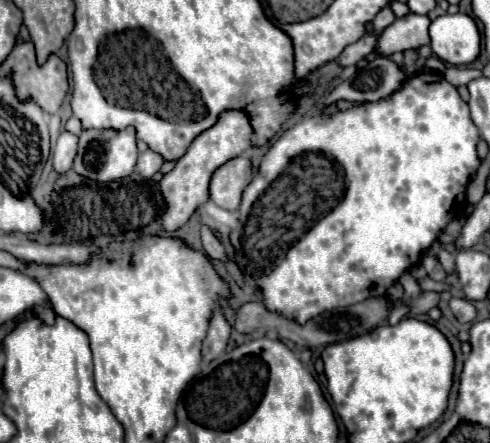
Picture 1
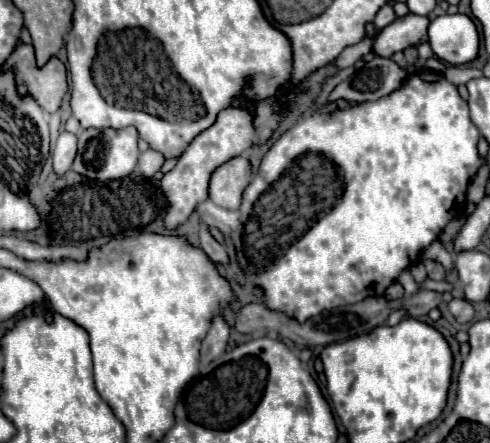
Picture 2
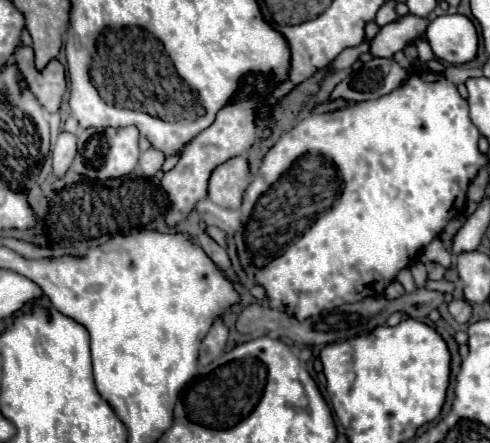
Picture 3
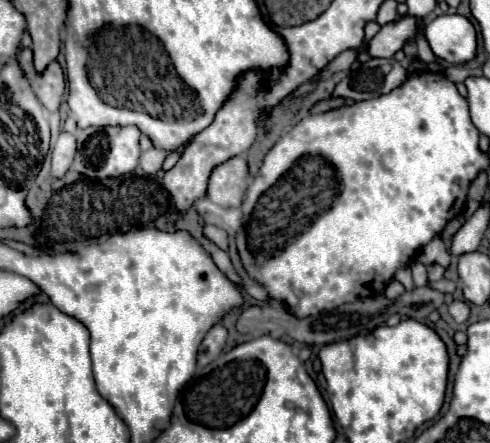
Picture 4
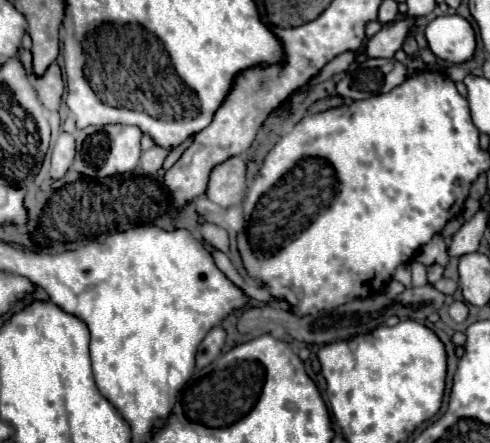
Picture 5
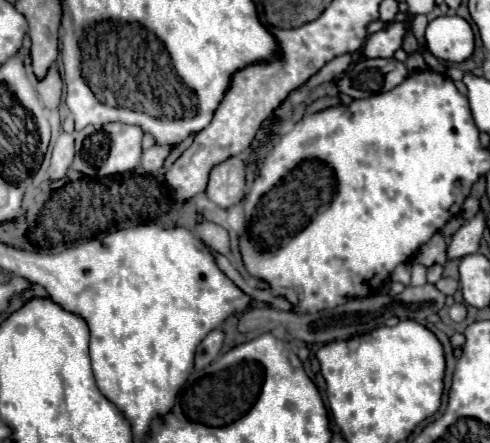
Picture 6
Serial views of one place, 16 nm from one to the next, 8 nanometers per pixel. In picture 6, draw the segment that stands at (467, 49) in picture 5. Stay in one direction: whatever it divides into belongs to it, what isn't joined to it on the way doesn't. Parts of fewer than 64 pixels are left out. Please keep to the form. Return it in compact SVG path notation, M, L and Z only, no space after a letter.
M440 16L426 28L428 50L444 62L460 64L474 52L472 26L460 16Z

